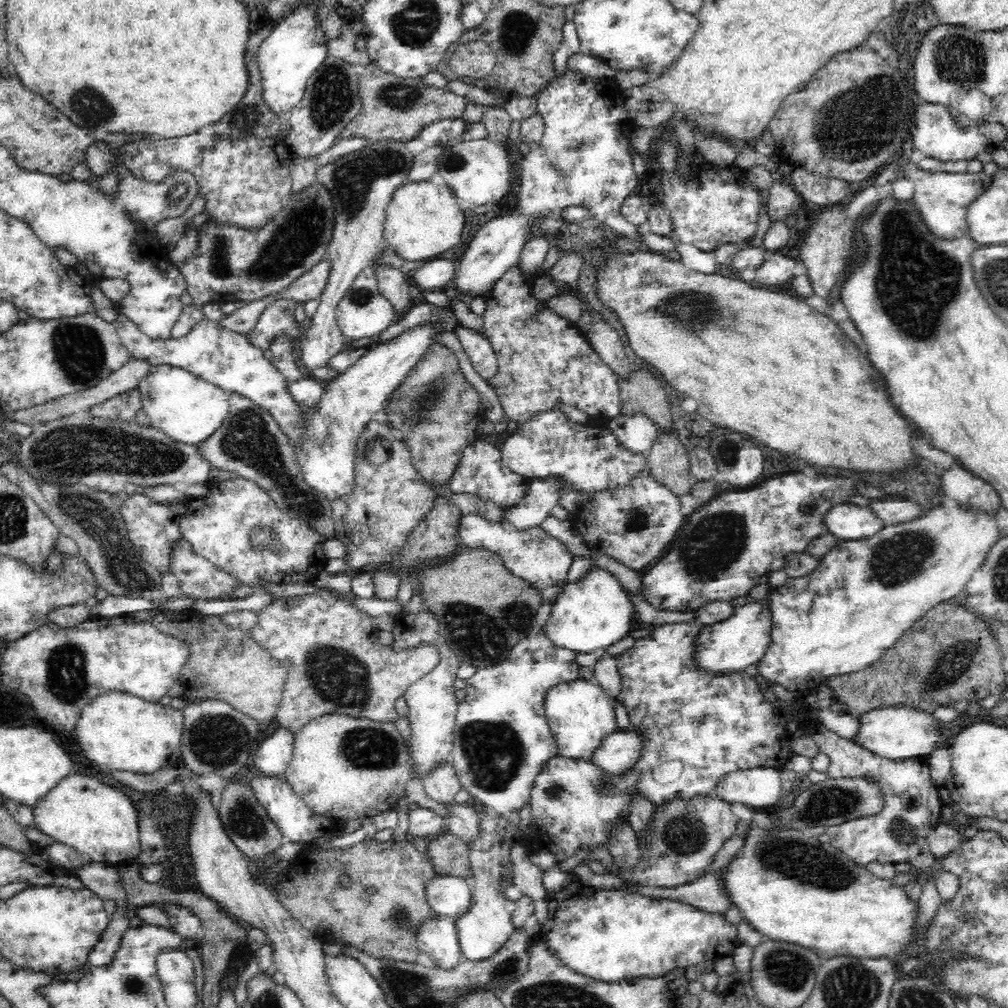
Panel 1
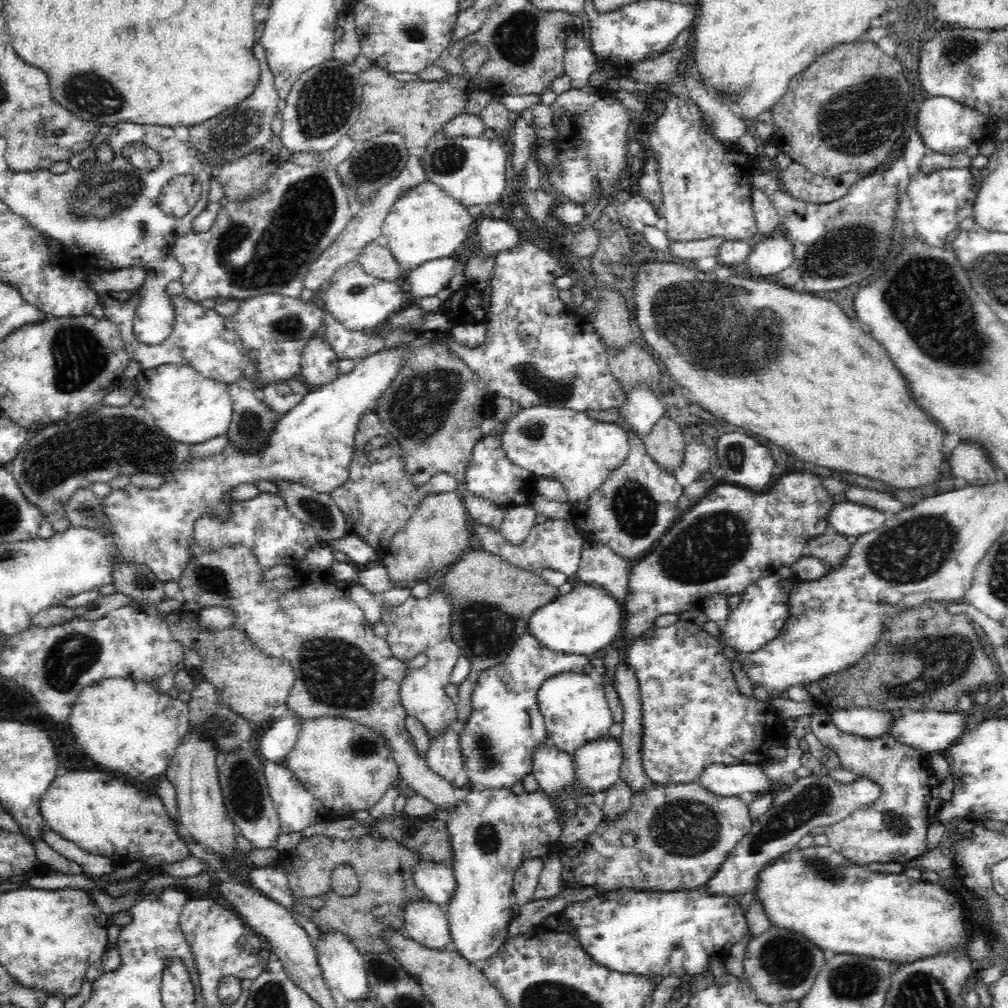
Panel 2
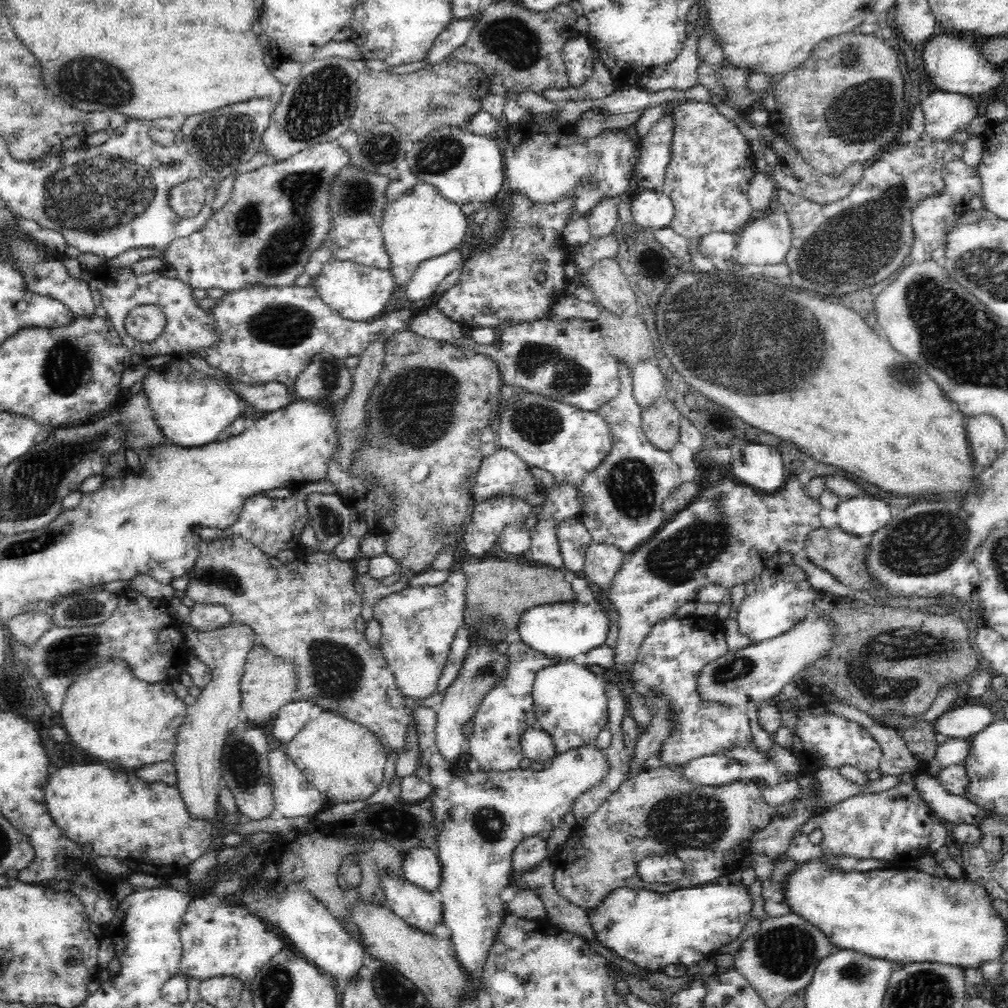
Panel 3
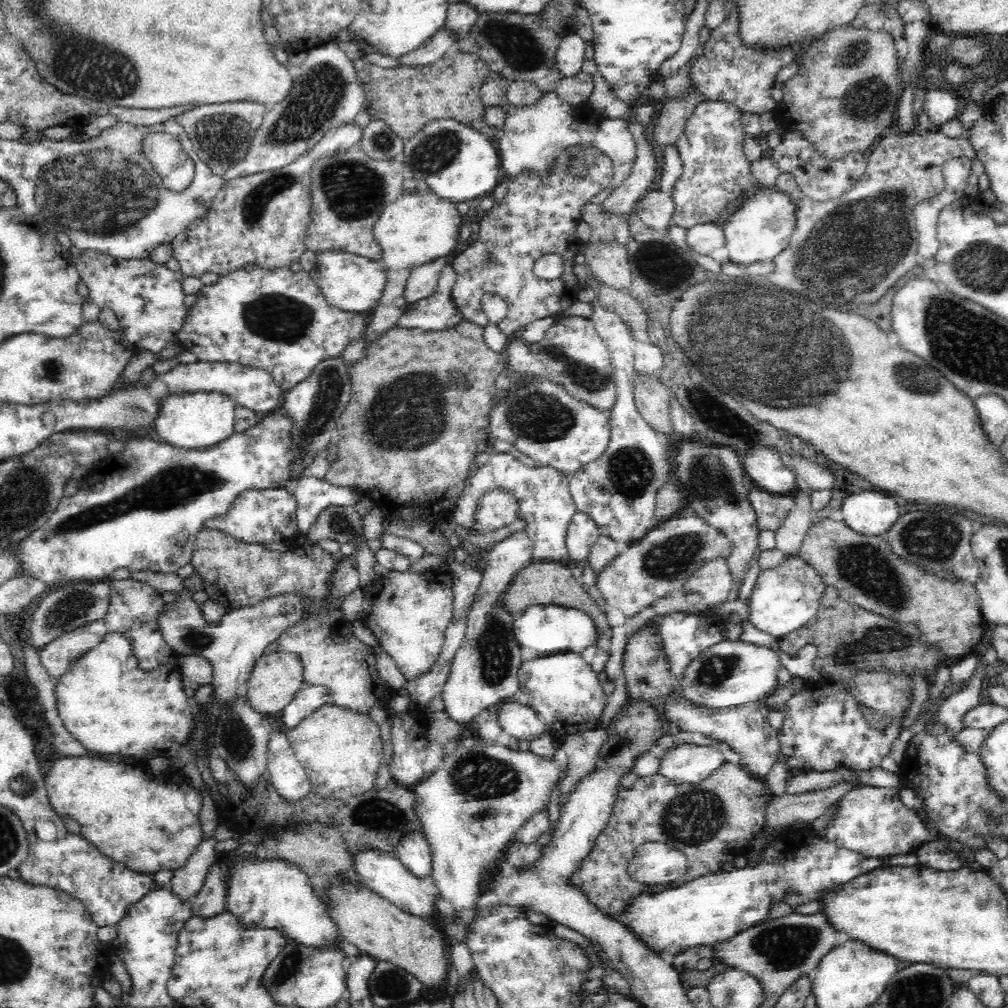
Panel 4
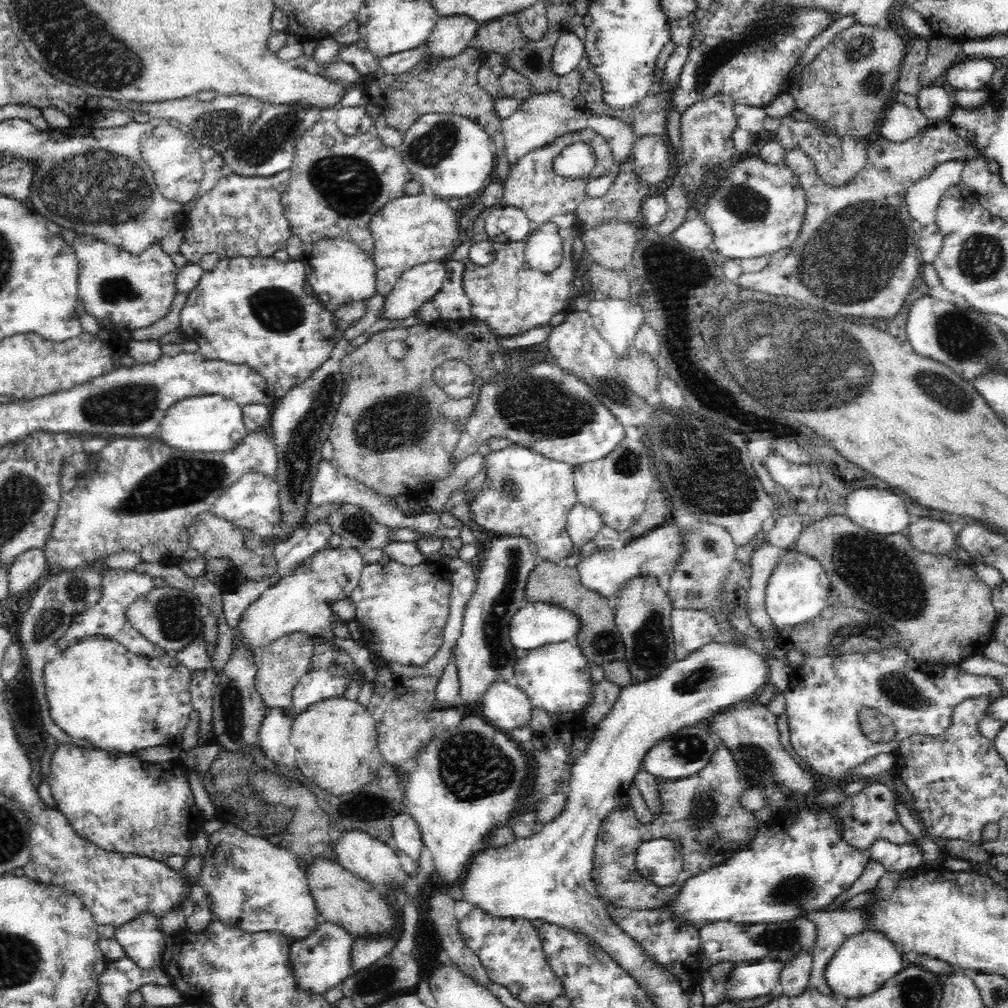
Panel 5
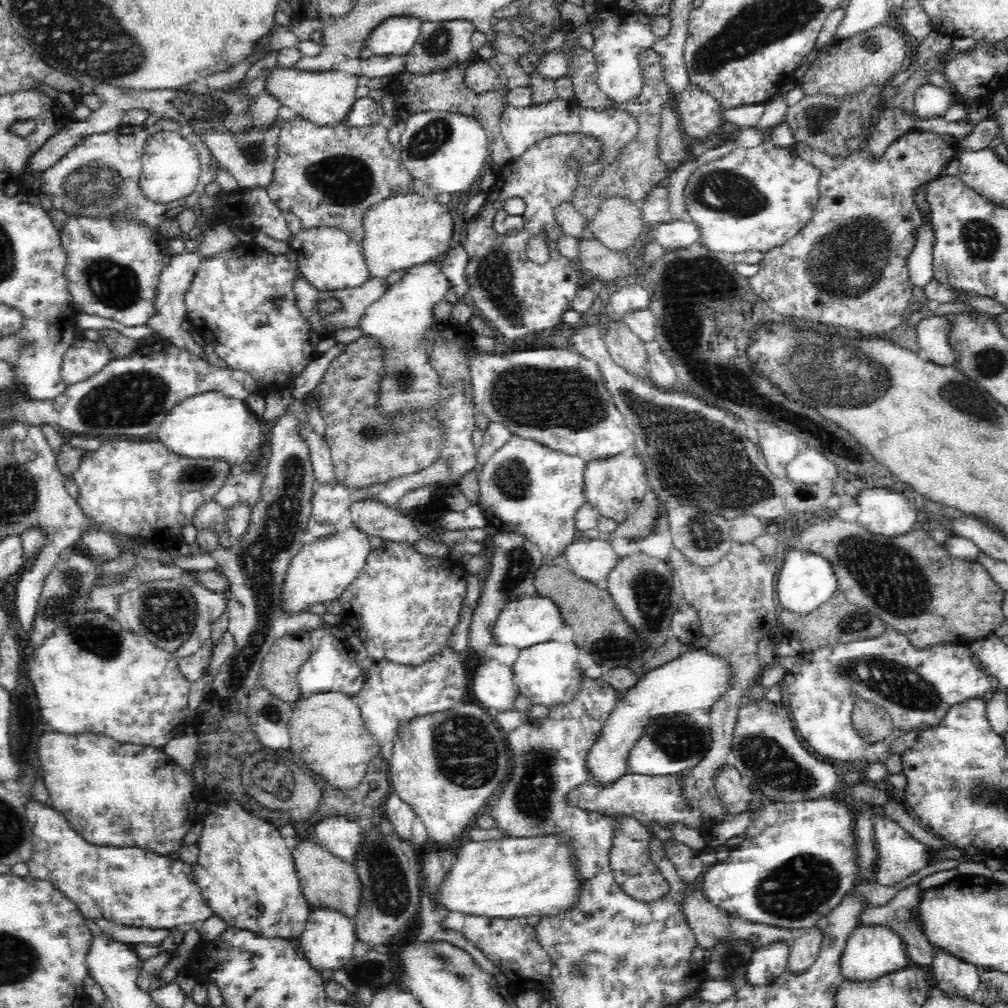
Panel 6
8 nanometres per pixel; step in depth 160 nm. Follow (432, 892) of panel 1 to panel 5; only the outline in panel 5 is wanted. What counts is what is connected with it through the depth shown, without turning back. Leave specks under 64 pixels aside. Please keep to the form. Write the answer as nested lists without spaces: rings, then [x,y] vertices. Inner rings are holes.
[[[407,812],[394,816],[390,838],[394,840],[394,846],[405,852],[414,860],[420,858],[421,845],[423,840],[417,823]]]

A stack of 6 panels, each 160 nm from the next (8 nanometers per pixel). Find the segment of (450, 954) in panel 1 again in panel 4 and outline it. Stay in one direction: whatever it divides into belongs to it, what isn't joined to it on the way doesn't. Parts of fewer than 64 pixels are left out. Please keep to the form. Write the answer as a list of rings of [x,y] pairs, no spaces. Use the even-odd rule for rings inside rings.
[[[359,849],[358,854],[354,854],[352,860],[357,877],[370,891],[376,892],[382,898],[414,916],[426,919],[434,912],[434,897],[422,891],[418,878],[398,860],[394,852]]]

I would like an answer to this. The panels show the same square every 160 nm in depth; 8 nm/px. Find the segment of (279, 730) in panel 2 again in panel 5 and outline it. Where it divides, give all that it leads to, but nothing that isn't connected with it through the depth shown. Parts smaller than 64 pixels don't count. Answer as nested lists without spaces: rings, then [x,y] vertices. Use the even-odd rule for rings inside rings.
[[[341,666],[306,672],[300,677],[293,690],[291,704],[293,714],[300,714],[314,702],[334,696],[343,696],[346,685],[347,672]]]

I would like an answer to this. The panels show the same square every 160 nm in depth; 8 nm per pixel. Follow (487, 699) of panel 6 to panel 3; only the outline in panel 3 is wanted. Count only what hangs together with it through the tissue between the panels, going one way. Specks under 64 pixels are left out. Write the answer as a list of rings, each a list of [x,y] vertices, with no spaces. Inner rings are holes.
[[[538,724],[530,726],[524,734],[521,734],[520,740],[525,760],[529,764],[539,762],[548,765],[558,754],[553,745],[553,738]]]

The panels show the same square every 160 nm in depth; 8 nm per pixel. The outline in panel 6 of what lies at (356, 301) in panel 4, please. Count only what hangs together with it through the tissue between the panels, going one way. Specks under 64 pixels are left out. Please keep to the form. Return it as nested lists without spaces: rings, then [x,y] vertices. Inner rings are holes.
[[[326,226],[302,229],[289,240],[289,244],[297,254],[297,264],[302,271],[302,277],[314,289],[331,295],[336,290],[360,287],[371,278],[360,243],[354,242],[343,230]]]

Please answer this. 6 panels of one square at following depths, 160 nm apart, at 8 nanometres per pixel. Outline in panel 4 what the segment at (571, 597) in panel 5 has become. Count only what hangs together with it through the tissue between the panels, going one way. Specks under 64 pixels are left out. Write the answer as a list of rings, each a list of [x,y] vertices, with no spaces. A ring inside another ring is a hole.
[[[533,561],[512,578],[511,585],[508,586],[507,592],[499,598],[499,602],[502,602],[507,611],[516,617],[529,606],[534,605],[554,604],[576,608],[585,612],[594,621],[598,635],[610,630],[612,627],[608,623],[606,613],[595,603],[595,599],[591,597],[590,593],[576,582],[576,578],[574,578],[570,569],[571,565],[565,562]]]

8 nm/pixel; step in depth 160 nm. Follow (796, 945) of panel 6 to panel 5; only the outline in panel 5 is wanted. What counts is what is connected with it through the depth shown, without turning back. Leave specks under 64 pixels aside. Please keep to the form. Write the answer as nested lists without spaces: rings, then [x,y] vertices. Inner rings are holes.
[[[798,950],[792,954],[788,964],[780,971],[778,988],[783,994],[796,995],[808,988],[812,972],[813,956],[811,951]]]

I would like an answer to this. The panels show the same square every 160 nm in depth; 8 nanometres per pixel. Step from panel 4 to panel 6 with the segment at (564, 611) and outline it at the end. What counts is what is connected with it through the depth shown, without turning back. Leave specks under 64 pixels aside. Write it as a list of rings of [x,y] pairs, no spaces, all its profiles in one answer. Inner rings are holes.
[[[524,594],[504,604],[504,610],[500,610],[496,622],[493,623],[492,637],[497,644],[524,649],[552,641],[552,635],[564,624],[565,620],[562,618],[561,610],[551,598],[538,594]]]

